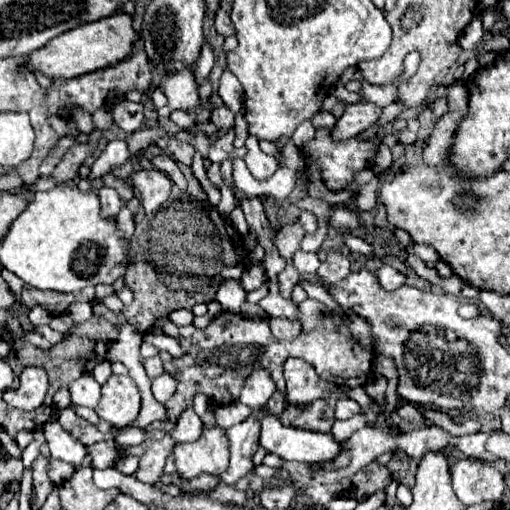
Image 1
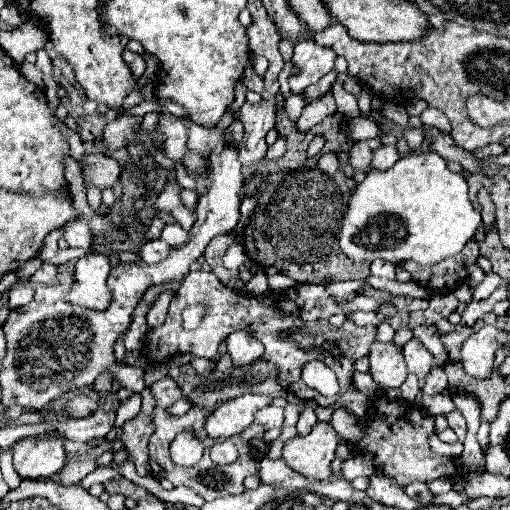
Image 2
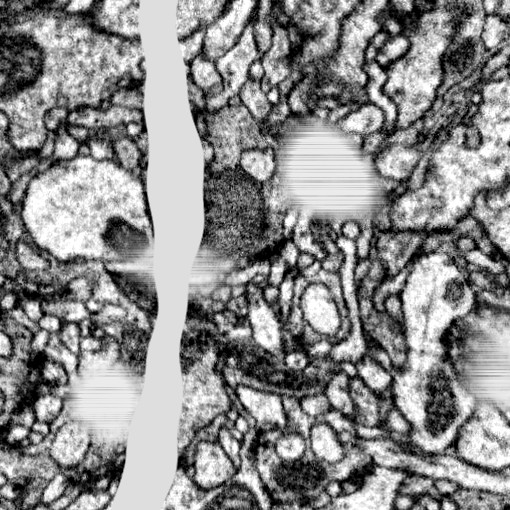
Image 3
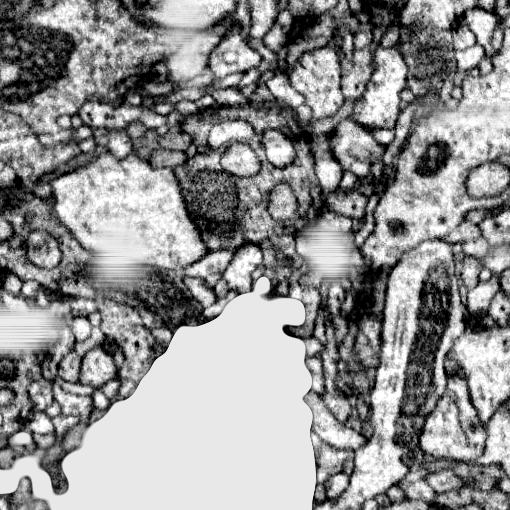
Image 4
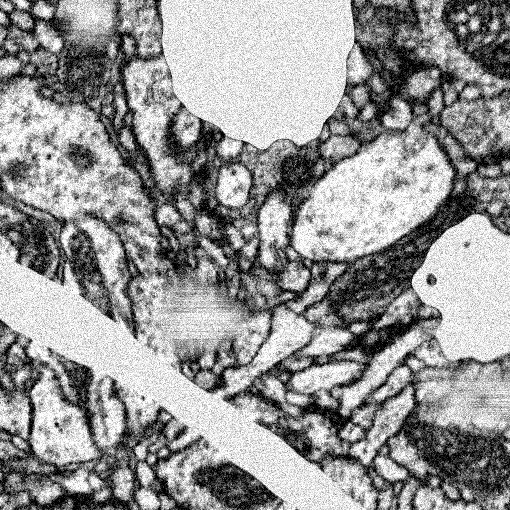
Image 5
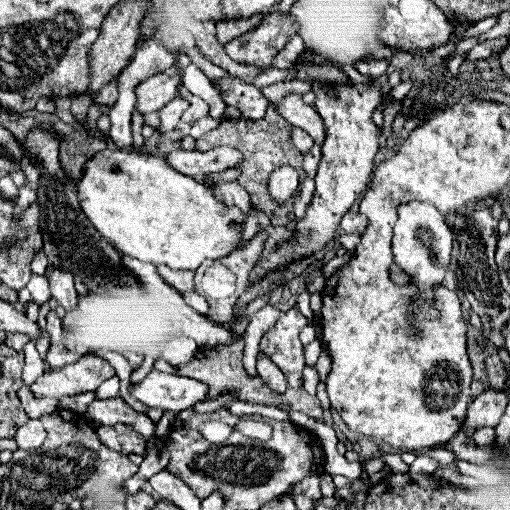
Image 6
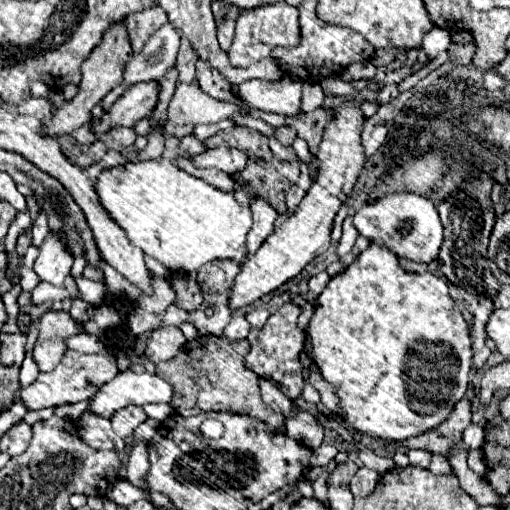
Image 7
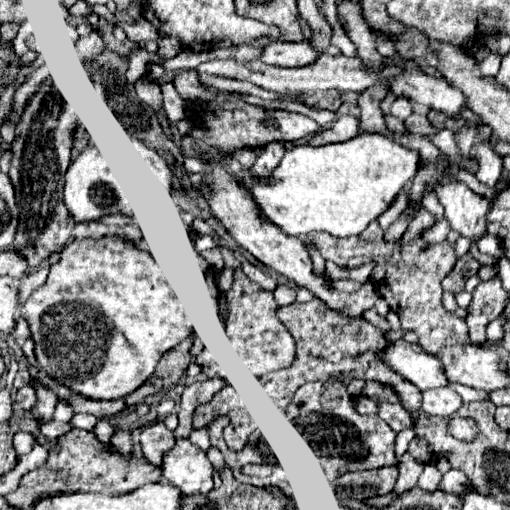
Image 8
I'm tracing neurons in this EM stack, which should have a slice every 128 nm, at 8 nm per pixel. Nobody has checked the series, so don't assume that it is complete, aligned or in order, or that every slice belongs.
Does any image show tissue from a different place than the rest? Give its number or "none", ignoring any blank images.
none

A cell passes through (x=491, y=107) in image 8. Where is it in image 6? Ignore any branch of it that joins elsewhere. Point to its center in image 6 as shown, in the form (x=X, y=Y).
(x=114, y=46)

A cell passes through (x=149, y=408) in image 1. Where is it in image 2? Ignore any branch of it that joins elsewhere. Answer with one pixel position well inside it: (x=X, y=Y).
(x=437, y=381)

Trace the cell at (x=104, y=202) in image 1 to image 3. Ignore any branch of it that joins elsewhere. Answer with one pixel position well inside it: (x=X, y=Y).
(x=99, y=149)

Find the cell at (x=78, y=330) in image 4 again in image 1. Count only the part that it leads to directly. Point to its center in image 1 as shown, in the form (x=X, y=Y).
(x=84, y=392)

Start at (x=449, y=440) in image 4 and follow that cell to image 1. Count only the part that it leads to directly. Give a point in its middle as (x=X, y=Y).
(x=475, y=482)

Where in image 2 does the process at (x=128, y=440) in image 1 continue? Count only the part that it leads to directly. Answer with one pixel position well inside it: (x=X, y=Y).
(x=350, y=428)

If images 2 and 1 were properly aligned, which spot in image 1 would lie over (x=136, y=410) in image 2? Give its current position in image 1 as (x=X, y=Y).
(x=364, y=427)

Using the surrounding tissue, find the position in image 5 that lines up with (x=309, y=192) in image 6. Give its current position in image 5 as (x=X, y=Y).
(x=207, y=181)

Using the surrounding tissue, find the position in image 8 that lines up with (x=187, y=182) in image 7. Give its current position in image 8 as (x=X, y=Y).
(x=337, y=149)

